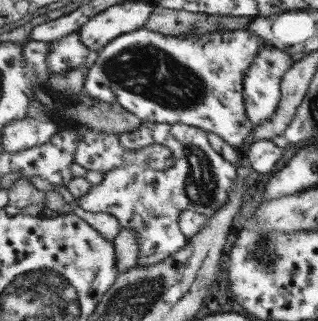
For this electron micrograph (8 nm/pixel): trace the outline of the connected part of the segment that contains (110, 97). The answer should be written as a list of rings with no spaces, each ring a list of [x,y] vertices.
[[[146,27],[137,29],[136,31],[125,33],[124,36],[117,37],[116,40],[108,44],[105,48],[98,52],[99,57],[94,60],[92,67],[88,71],[88,78],[85,78],[83,93],[89,94],[94,99],[106,101],[106,103],[116,104],[124,107],[126,110],[132,112],[134,115],[143,119],[143,121],[150,121],[154,123],[163,123],[174,125],[176,123],[191,125],[202,128],[206,132],[214,132],[224,138],[230,145],[240,147],[248,135],[253,133],[255,126],[253,122],[248,119],[248,113],[245,104],[245,79],[249,75],[250,67],[253,67],[254,62],[258,59],[258,52],[262,51],[262,46],[266,44],[267,40],[258,37],[258,34],[252,33],[246,29],[241,30],[216,30],[206,34],[182,34],[181,36],[168,35],[165,33],[158,33]]]

